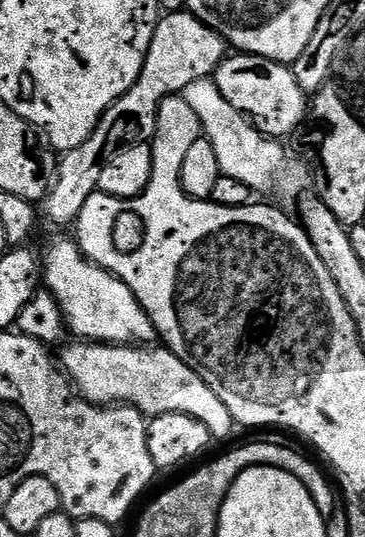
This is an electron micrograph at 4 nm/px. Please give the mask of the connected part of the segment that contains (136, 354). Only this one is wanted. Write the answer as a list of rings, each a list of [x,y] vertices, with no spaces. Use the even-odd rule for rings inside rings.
[[[73,343],[77,345],[66,344],[62,351],[61,357],[59,353],[59,365],[66,377],[69,378],[74,389],[85,398],[86,401],[92,401],[95,405],[110,406],[118,403],[122,405],[131,405],[134,409],[145,414],[146,418],[152,419],[163,415],[164,413],[182,413],[183,415],[191,415],[195,419],[199,419],[199,423],[203,423],[203,427],[207,427],[210,438],[217,439],[217,437],[229,437],[235,430],[235,422],[231,411],[227,411],[227,406],[223,404],[223,399],[219,399],[219,395],[215,395],[215,391],[211,391],[211,387],[207,387],[207,383],[203,383],[203,379],[199,379],[199,375],[195,375],[195,371],[191,371],[191,367],[187,367],[187,363],[179,360],[174,353],[170,353],[164,347],[130,347],[127,345],[103,345],[100,343]]]

